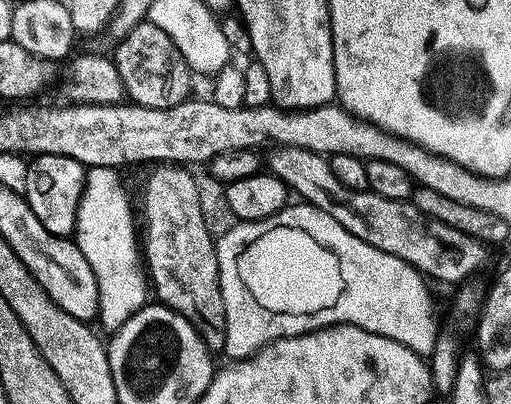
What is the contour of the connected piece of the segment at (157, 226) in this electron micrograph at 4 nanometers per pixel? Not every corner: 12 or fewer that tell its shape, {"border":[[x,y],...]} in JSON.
{"border":[[182,166],[148,179],[141,247],[162,306],[226,352],[219,249]]}

